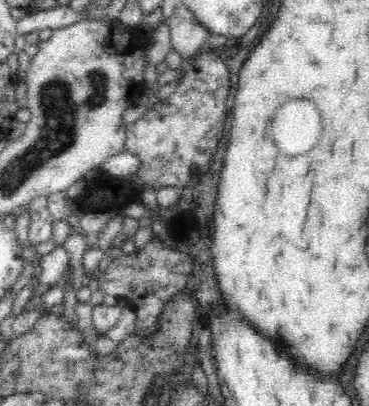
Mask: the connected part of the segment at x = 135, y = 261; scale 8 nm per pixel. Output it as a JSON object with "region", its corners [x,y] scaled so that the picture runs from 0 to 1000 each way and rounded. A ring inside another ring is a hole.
{"region":[[[420,581],[382,613],[347,631],[306,638],[279,672],[268,677],[268,712],[290,727],[344,739],[355,761],[371,773],[366,823],[401,828],[423,810],[417,805],[428,776],[453,739],[499,714],[499,697],[512,687],[518,650],[504,623],[463,613],[436,586]]]}

